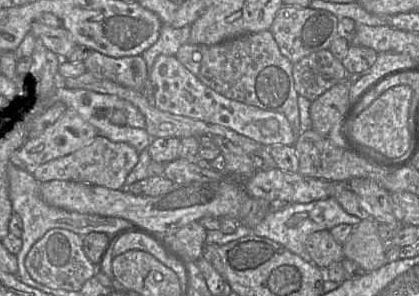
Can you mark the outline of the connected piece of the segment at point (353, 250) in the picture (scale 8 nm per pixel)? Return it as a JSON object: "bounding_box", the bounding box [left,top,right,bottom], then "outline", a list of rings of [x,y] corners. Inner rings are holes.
{"bounding_box":[342,218,387,272],"outline":[[[373,218],[363,219],[353,226],[342,249],[344,257],[355,261],[365,272],[374,271],[387,263],[382,239]]]}

